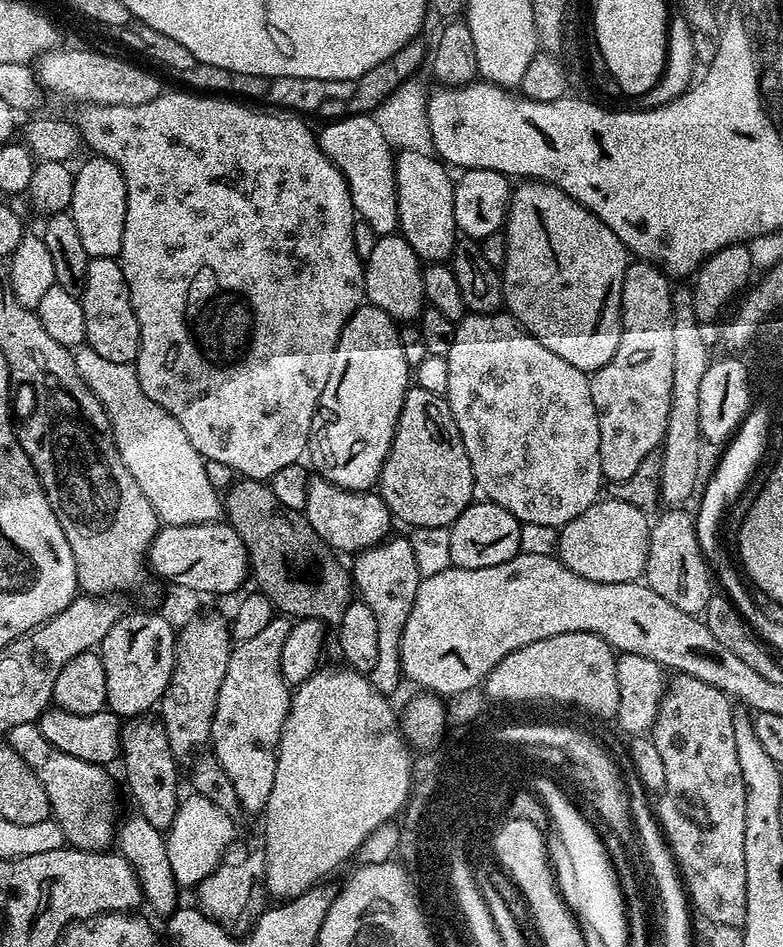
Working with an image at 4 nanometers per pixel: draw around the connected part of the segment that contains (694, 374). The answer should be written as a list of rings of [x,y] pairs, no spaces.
[[[680,282],[672,289],[672,329],[674,339],[674,373],[671,387],[670,418],[667,419],[667,434],[661,452],[663,454],[661,501],[669,507],[687,503],[700,474],[700,458],[703,436],[700,433],[698,418],[698,397],[703,375],[710,363],[708,348],[702,338],[702,328],[697,315],[694,314],[694,298],[691,285]]]

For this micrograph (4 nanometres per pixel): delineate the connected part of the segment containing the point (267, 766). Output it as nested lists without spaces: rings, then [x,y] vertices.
[[[273,615],[270,623],[259,634],[241,640],[233,647],[230,662],[226,666],[226,678],[222,678],[222,690],[218,690],[218,706],[214,706],[210,748],[222,770],[226,770],[226,778],[230,778],[230,783],[234,785],[234,794],[238,794],[238,802],[245,813],[263,813],[270,798],[270,789],[274,786],[276,749],[280,746],[280,731],[292,705],[290,685],[282,678],[282,646],[286,643],[292,625],[293,621],[289,617]]]

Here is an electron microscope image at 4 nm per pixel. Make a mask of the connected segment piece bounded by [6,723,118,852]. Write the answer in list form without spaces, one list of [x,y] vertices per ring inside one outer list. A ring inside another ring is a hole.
[[[39,723],[14,726],[14,730],[8,732],[6,743],[34,774],[38,774],[38,782],[42,782],[42,790],[46,790],[52,807],[51,815],[71,847],[87,852],[102,852],[113,847],[118,836],[116,784],[107,767],[62,754],[62,750],[50,746],[50,742],[42,738]]]

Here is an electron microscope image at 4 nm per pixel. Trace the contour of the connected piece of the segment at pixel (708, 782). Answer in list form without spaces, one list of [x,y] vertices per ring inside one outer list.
[[[676,674],[671,677],[664,697],[660,699],[660,709],[655,722],[652,723],[650,738],[654,742],[654,746],[658,746],[658,755],[662,758],[662,766],[666,770],[664,790],[658,796],[660,805],[657,803],[654,811],[659,819],[664,839],[667,840],[667,845],[676,860],[676,867],[679,869],[679,875],[682,877],[687,895],[690,897],[691,907],[696,912],[697,910],[700,911],[709,920],[709,925],[721,924],[722,926],[734,926],[743,929],[746,922],[746,786],[742,782],[742,766],[738,766],[738,749],[734,746],[733,715],[733,701],[722,690],[718,690],[698,678]]]

